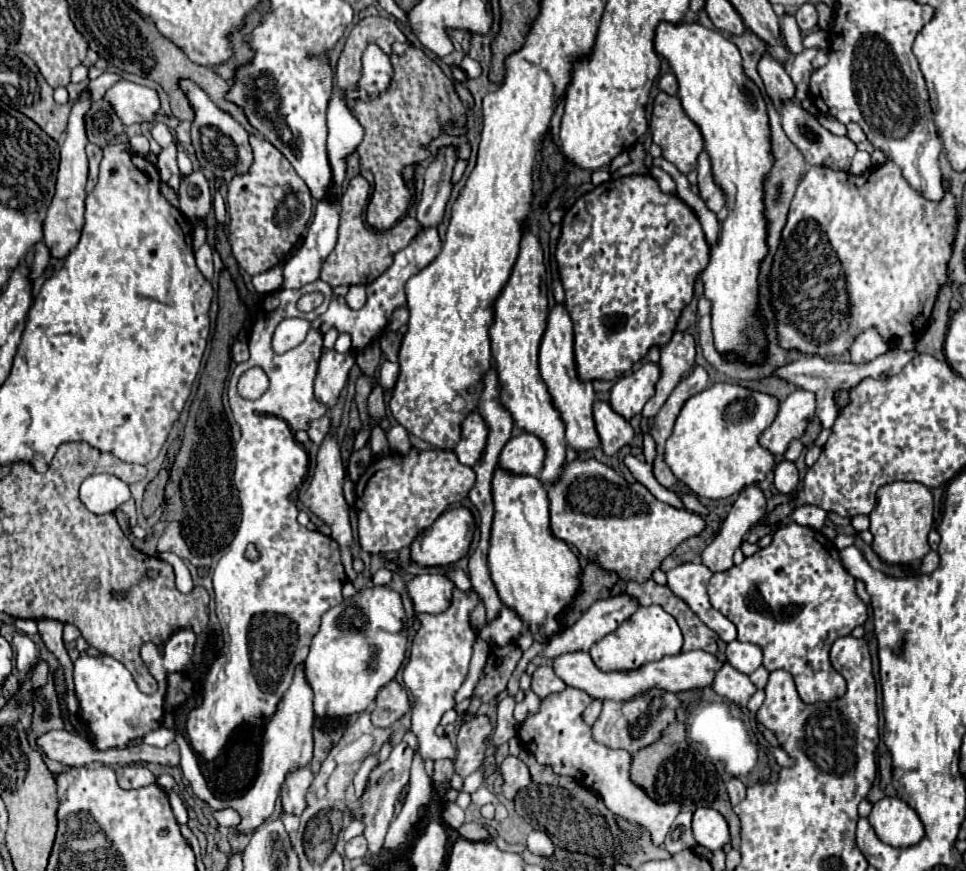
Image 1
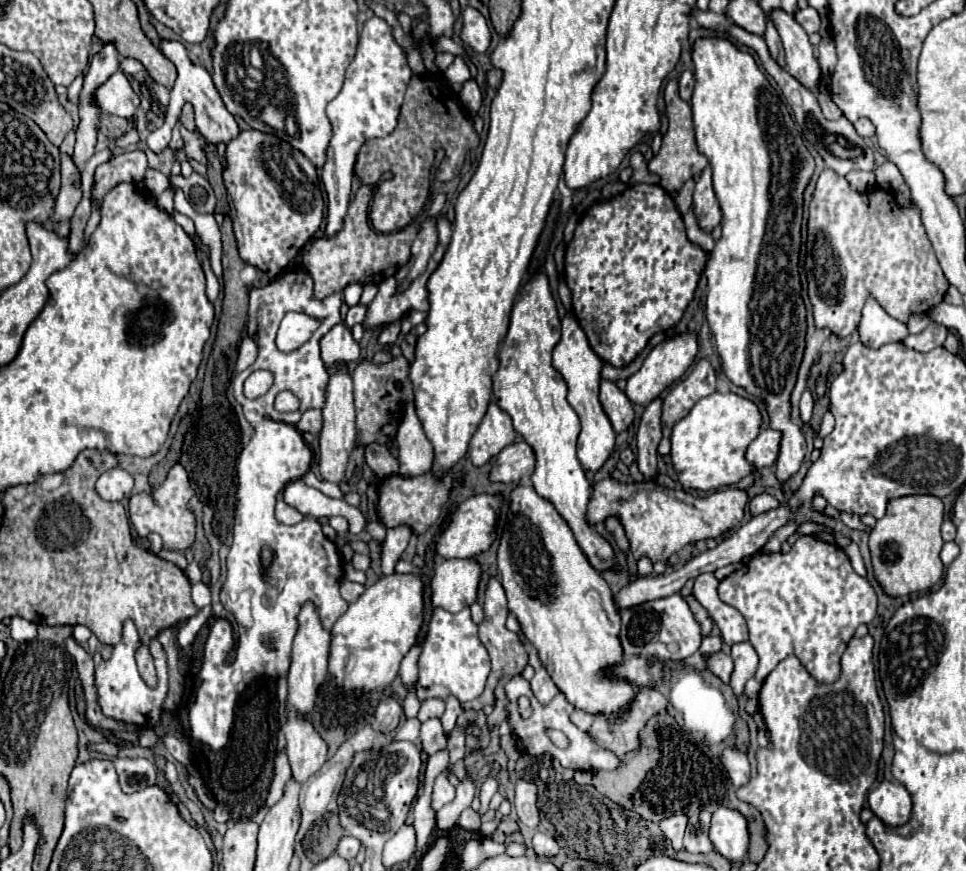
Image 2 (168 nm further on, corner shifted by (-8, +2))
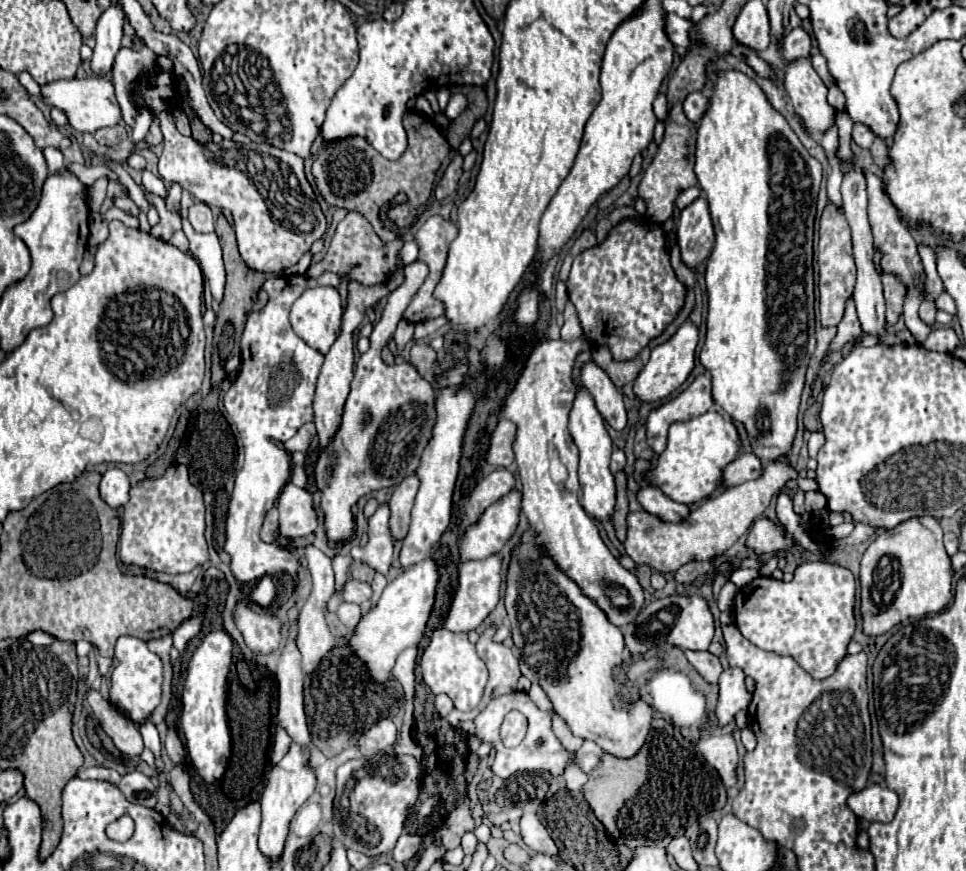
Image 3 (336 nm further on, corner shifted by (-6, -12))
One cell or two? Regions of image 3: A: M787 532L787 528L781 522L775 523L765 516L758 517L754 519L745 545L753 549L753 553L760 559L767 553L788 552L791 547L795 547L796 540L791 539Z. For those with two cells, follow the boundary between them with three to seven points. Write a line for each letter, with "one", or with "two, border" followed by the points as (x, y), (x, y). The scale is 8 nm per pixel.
A: one

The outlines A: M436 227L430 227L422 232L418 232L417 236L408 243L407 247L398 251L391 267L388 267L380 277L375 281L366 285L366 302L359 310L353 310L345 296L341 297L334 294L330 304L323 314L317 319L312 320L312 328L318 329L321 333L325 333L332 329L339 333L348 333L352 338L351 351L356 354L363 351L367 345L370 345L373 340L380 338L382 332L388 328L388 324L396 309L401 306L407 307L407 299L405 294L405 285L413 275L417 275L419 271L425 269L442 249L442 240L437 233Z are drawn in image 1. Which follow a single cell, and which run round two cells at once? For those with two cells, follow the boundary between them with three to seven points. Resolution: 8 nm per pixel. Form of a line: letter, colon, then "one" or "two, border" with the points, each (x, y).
A: one

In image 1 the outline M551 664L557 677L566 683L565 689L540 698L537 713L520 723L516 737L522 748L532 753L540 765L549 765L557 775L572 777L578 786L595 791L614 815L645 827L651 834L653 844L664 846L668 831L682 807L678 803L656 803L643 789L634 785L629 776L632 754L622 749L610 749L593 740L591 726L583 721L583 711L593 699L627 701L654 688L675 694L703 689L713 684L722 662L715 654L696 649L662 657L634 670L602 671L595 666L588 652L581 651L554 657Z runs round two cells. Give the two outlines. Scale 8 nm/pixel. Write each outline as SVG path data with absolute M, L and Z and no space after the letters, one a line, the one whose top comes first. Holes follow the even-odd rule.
M701 649L665 656L659 661L646 663L634 670L602 671L595 666L588 652L581 651L554 657L551 664L557 677L560 677L566 686L585 691L593 699L615 701L627 701L654 688L675 694L679 691L703 689L713 684L715 673L722 666L715 654Z
M565 686L558 694L540 698L539 710L520 723L516 737L522 748L532 753L540 765L549 765L557 775L572 777L578 786L595 791L614 815L645 827L653 844L664 846L668 831L682 807L678 803L659 804L651 800L631 781L632 754L622 749L610 749L593 740L591 726L585 724L582 717L592 701L593 698L585 691Z

